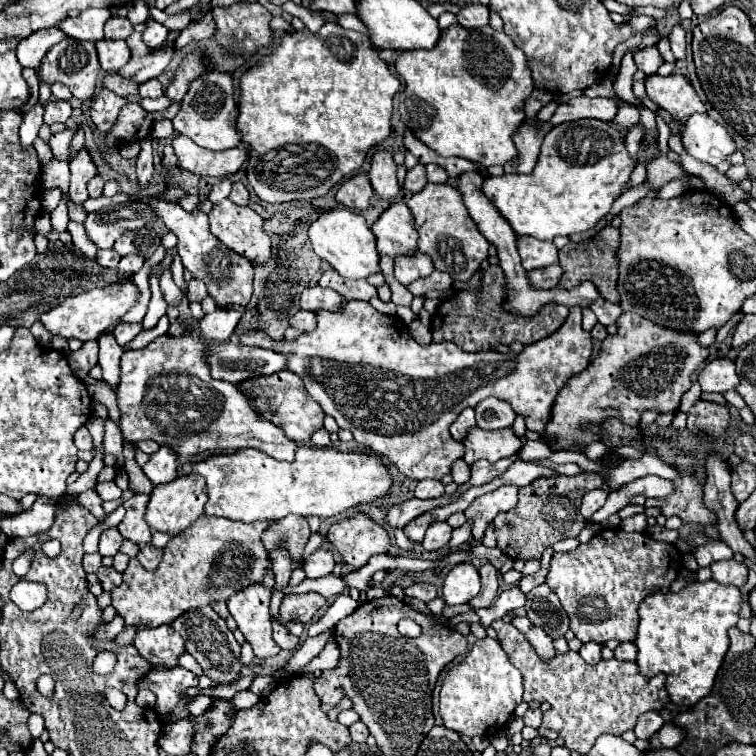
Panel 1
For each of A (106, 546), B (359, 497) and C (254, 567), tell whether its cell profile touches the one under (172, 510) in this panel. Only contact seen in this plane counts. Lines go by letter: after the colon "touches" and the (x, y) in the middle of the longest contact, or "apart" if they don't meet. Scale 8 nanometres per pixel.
A: apart
B: touches (205, 484)
C: touches (189, 525)

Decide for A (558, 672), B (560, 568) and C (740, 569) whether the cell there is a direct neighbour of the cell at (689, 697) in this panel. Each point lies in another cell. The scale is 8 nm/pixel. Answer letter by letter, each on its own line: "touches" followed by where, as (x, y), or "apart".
A: touches (653, 675)
B: touches (638, 610)
C: touches (725, 584)

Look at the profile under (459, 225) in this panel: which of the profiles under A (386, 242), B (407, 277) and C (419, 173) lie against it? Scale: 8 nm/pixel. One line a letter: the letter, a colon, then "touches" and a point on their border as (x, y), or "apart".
A: touches (414, 225)
B: touches (429, 256)
C: touches (421, 189)

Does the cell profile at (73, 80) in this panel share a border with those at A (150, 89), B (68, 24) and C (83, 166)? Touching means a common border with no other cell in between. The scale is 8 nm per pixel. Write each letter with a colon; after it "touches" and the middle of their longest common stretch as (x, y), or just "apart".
A: apart
B: touches (80, 40)
C: apart

